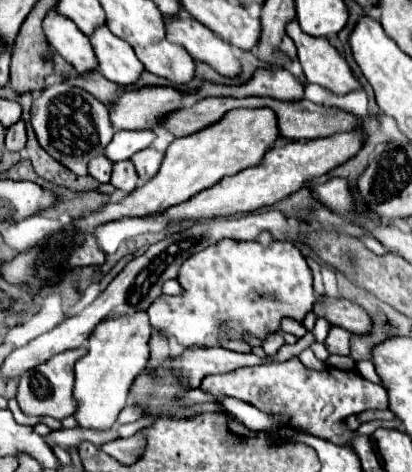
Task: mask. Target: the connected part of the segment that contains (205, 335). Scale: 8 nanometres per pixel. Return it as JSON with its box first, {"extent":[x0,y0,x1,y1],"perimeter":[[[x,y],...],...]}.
{"extent":[148,240,318,348],"perimeter":[[[222,240],[184,260],[176,280],[182,286],[182,294],[156,298],[148,308],[148,316],[158,334],[176,338],[184,348],[218,346],[222,328],[226,330],[228,340],[246,340],[246,336],[264,340],[268,334],[276,334],[280,330],[280,322],[284,318],[292,318],[302,324],[306,314],[312,312],[312,306],[318,302],[312,286],[312,270],[306,266],[302,252],[292,242],[270,242],[268,246],[262,246],[260,242]]]}

